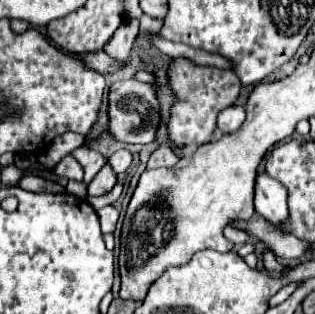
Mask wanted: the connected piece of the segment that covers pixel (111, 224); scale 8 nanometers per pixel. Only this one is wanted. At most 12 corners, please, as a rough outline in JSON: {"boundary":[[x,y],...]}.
{"boundary":[[117,208],[97,210],[103,232],[113,232],[117,224]]}

